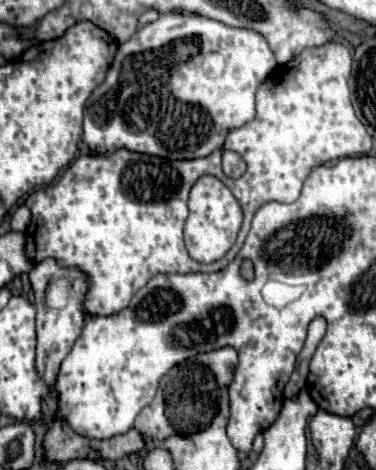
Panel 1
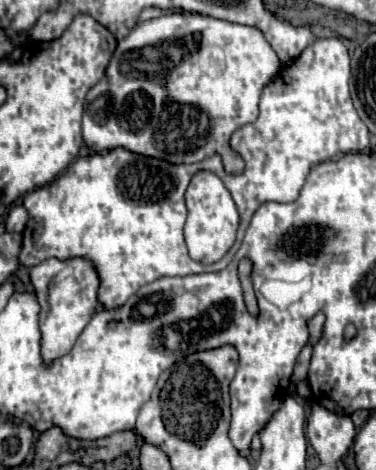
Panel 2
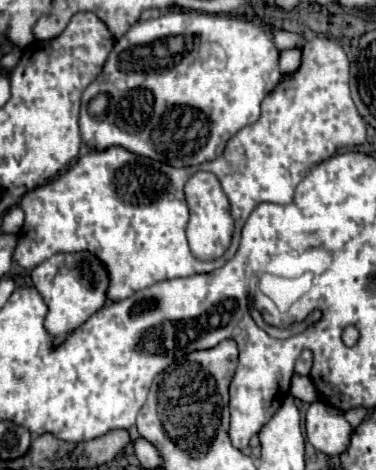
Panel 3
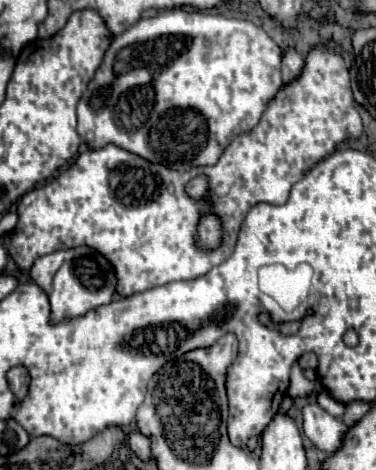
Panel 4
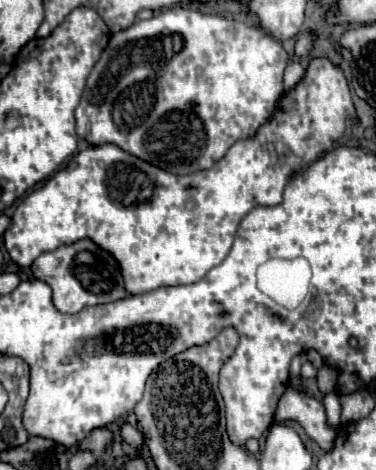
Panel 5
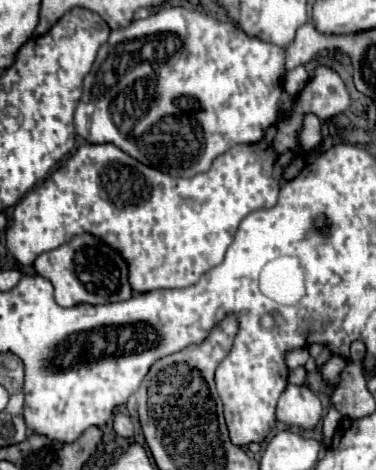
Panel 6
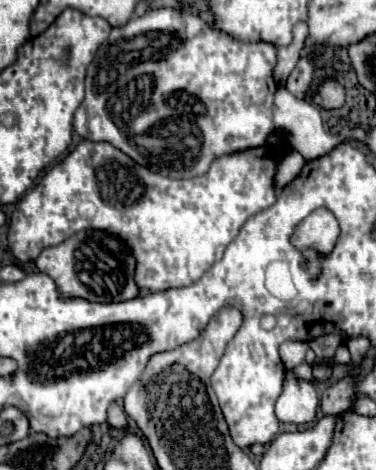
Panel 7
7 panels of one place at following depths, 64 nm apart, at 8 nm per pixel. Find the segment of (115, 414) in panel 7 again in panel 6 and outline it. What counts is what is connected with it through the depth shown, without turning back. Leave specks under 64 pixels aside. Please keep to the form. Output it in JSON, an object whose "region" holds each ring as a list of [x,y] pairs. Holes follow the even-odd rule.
{"region":[[[116,412],[116,416],[114,416],[114,432],[116,432],[118,436],[132,438],[132,434],[134,434],[134,428],[132,428],[130,416],[128,416],[126,412]]]}

